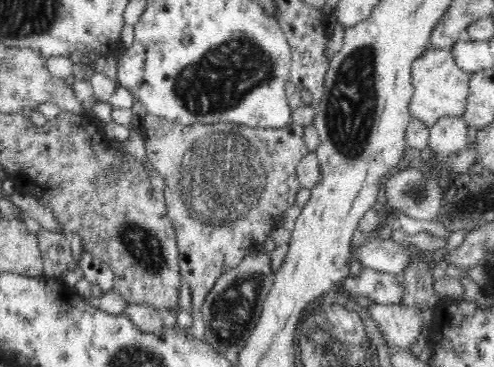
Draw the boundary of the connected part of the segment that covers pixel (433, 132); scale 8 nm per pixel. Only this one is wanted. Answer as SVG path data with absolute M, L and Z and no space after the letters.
M443 116L429 128L428 145L435 154L451 155L466 143L467 124L463 117Z

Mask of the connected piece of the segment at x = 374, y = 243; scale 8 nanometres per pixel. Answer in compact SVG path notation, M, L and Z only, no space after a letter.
M370 238L366 246L350 248L351 257L356 257L362 268L402 274L405 266L413 261L413 256L394 238Z

